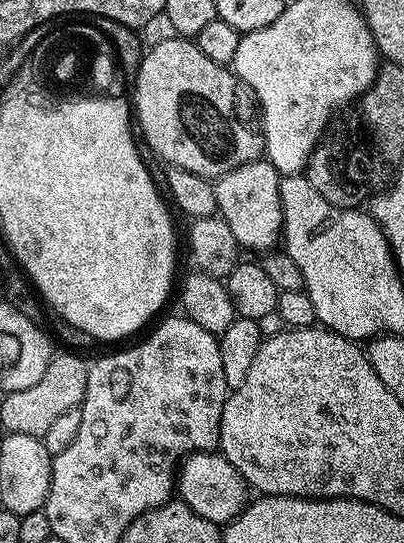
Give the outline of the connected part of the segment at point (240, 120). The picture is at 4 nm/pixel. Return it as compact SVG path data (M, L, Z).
M183 36L171 37L162 39L153 50L151 47L145 53L142 64L134 75L134 118L139 133L140 130L144 133L149 148L158 157L165 158L169 167L177 166L209 180L221 178L234 168L242 168L242 164L261 161L264 154L264 132L256 95L250 87L241 83L229 67L214 64L214 60L202 56L195 41Z

